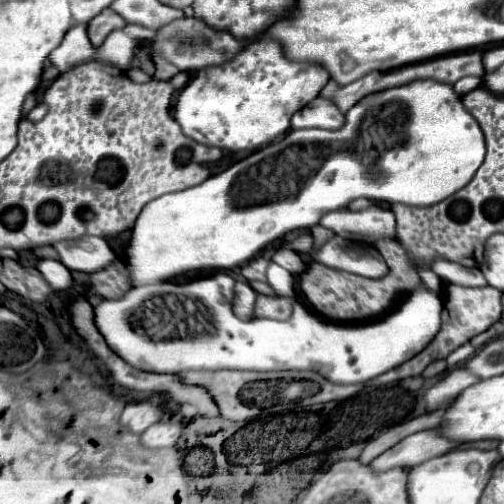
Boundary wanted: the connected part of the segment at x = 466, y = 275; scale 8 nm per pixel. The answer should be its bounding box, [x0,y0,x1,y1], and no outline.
[433,260,485,286]

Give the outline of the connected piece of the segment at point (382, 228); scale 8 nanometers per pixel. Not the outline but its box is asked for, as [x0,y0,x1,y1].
[321,206,395,242]

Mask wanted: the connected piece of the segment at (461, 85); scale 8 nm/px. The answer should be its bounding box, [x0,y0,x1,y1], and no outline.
[454,76,482,95]

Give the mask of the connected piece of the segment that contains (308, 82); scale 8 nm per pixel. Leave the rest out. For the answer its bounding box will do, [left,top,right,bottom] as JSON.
[173,38,329,152]

